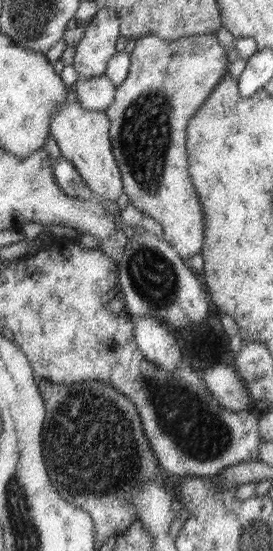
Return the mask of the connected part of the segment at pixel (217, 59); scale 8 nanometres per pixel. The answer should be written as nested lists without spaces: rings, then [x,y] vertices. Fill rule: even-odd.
[[[216,34],[190,35],[176,41],[166,41],[158,35],[140,37],[130,55],[128,77],[117,87],[114,101],[105,111],[110,121],[109,135],[113,138],[114,158],[121,166],[126,195],[143,215],[149,215],[162,225],[165,241],[187,262],[194,255],[201,254],[205,237],[201,197],[198,197],[189,173],[186,127],[226,73],[229,73],[228,59]]]

